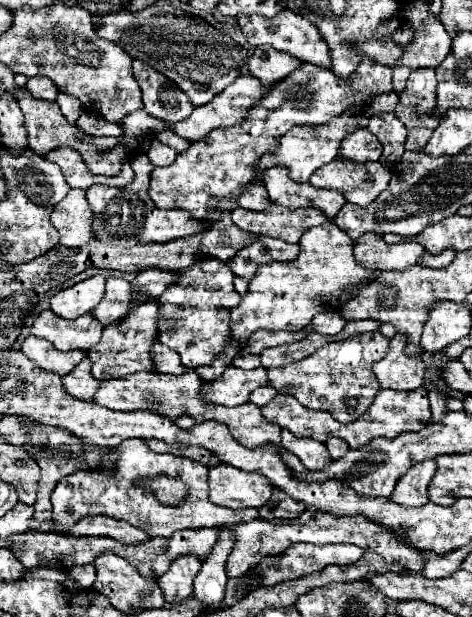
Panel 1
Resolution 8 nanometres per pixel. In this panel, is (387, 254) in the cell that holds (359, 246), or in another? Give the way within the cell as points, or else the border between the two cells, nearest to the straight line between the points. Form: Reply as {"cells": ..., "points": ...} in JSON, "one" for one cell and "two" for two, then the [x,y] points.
{"cells":"one","points":[[373,248]]}

